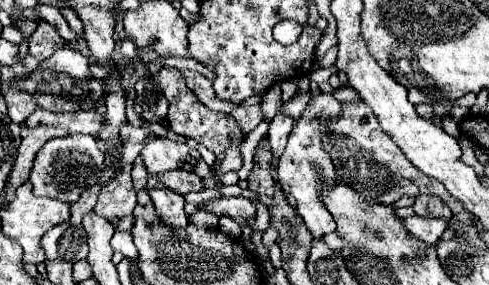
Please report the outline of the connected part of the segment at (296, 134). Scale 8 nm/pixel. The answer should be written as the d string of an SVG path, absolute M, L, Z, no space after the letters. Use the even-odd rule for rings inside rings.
M331 94L315 96L311 100L309 108L305 108L297 126L291 130L287 148L285 148L283 156L279 158L279 168L277 168L283 192L295 196L297 212L305 220L307 228L311 230L311 234L315 238L335 232L335 220L327 212L327 208L323 208L323 204L319 204L319 198L315 196L315 192L319 192L319 184L323 184L323 180L335 180L335 176L337 176L337 172L331 164L331 158L321 148L321 134L323 134L323 124L327 124L327 120L335 120L335 116L339 114L339 108L341 108L341 102L335 100Z

